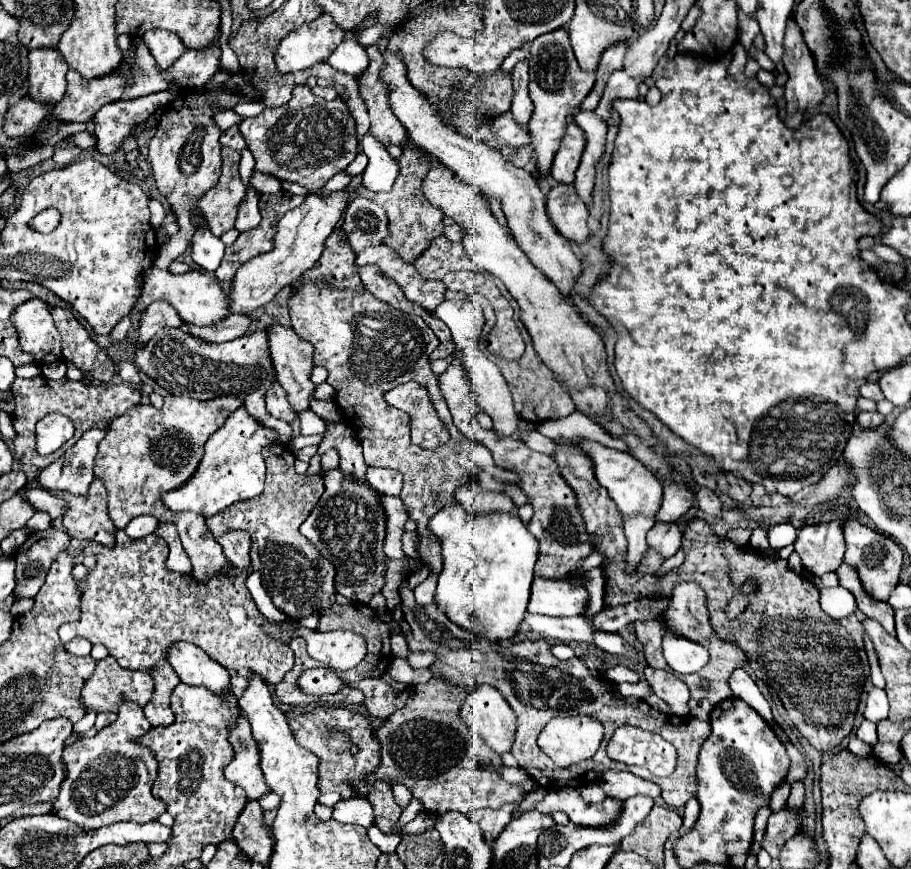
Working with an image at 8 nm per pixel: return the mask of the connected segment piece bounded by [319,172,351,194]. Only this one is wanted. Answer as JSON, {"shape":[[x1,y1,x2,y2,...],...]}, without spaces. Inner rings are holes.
{"shape":[[339,172,325,184,325,188,319,190,319,194,331,194,331,192,337,192,337,190,345,190,349,182,351,182,351,176,347,172]]}

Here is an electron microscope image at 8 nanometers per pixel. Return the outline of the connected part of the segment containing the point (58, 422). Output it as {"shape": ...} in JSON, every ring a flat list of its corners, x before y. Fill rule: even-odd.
{"shape":[[47,414,43,420,37,422,37,452,47,456,59,450,71,436,73,424,63,414]]}

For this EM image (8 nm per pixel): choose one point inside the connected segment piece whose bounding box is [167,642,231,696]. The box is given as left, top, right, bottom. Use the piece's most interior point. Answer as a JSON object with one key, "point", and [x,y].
{"point":[193,666]}

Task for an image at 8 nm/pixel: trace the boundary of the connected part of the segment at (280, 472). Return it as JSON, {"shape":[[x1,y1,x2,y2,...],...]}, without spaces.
{"shape":[[269,446,265,448,267,462,267,480,261,496,235,502,233,506,217,512,207,518,207,526,215,538,223,536,231,530,245,530,251,534,251,562,255,570,265,570,267,578,263,578,263,586,269,592,273,604,287,614,289,618,303,618,309,614,323,614,327,608,335,604,335,568,333,564,321,556,321,552,299,532,303,520,311,514,315,504,319,502,325,484,317,474,311,480,303,474,297,474,293,468,295,456,287,446]]}

